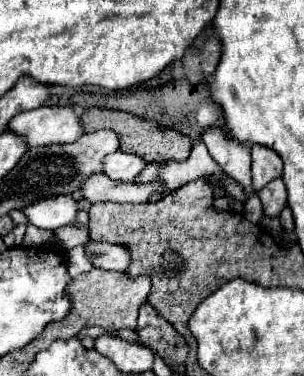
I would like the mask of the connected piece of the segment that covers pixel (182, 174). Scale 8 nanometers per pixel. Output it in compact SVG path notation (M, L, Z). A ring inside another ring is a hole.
M201 139L193 141L191 155L185 161L161 161L161 163L153 161L153 163L147 163L147 169L143 169L139 173L139 177L135 177L135 183L145 185L145 183L159 181L159 183L163 183L165 193L171 195L177 189L181 189L183 185L197 181L197 179L203 179L203 175L205 175L207 183L223 187L231 197L235 197L241 203L245 201L239 183L235 183L233 179L229 179L223 173L223 169L209 155L209 151ZM203 169L205 169L205 173L203 173Z

